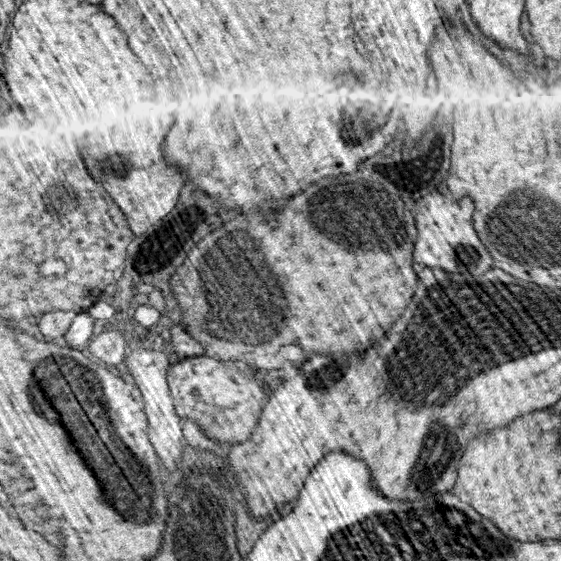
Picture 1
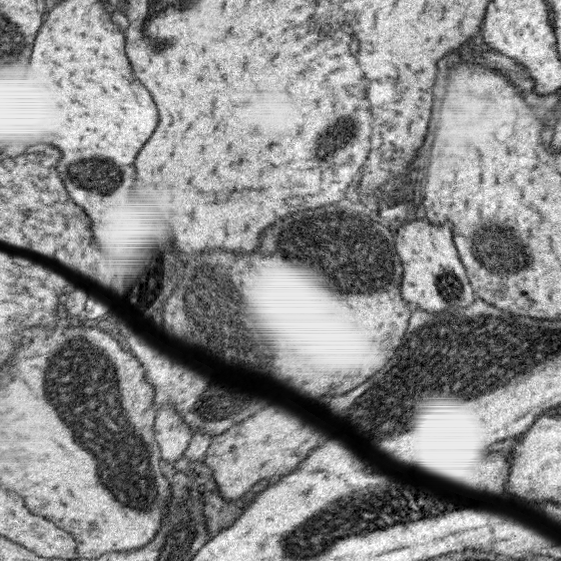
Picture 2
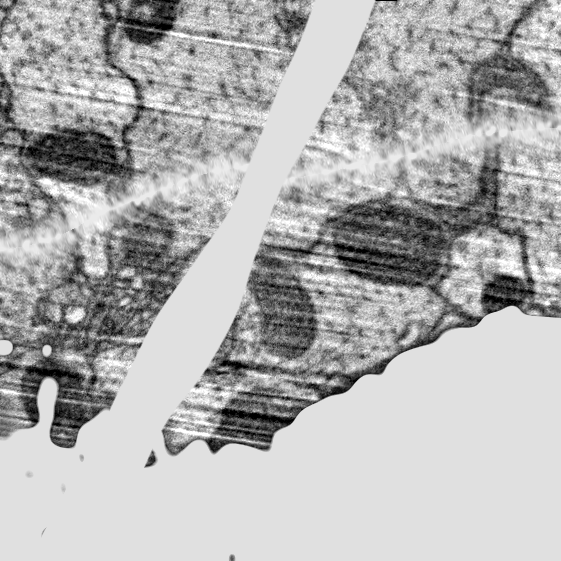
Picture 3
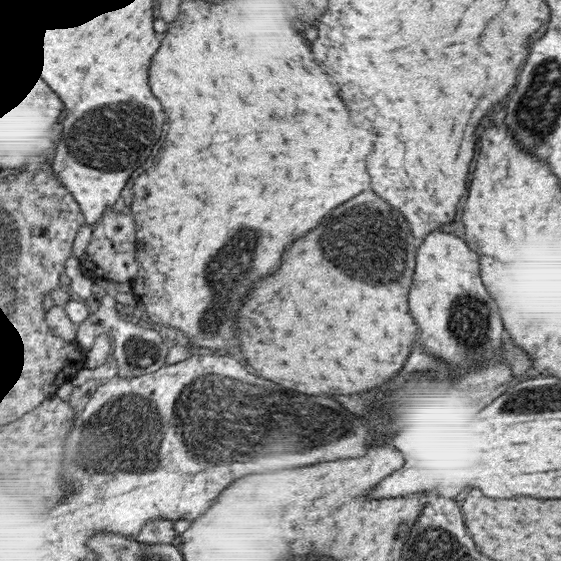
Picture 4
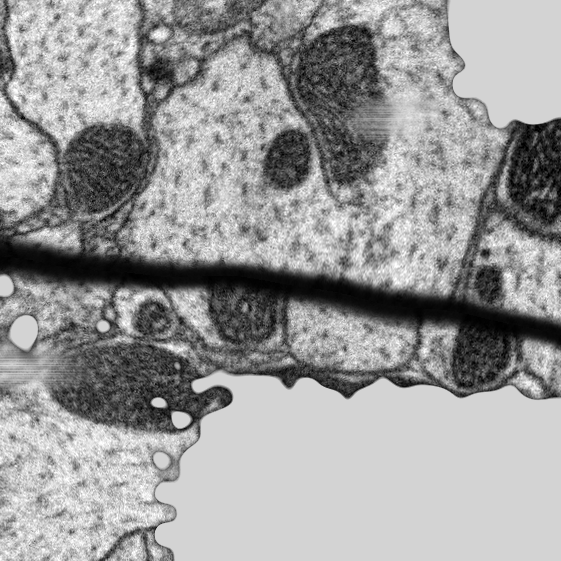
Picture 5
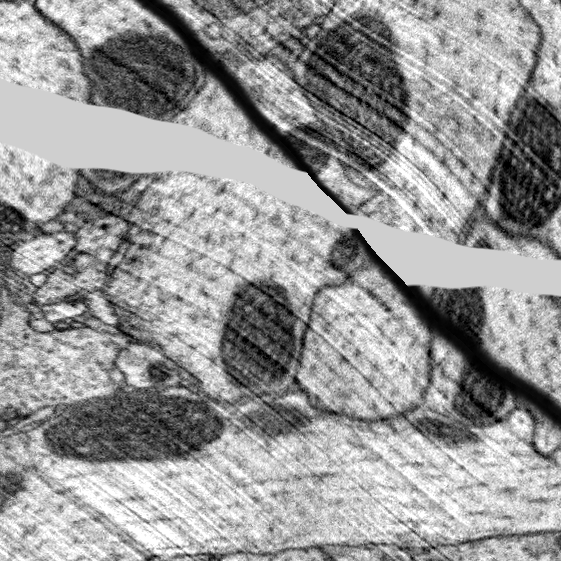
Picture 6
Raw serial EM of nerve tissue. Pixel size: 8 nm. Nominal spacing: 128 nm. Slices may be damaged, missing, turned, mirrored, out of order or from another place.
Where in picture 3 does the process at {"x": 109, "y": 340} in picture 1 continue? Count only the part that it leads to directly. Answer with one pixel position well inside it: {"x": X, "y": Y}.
{"x": 243, "y": 422}

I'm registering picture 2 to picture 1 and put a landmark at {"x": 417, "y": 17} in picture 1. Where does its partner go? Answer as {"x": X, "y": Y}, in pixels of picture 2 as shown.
{"x": 424, "y": 21}

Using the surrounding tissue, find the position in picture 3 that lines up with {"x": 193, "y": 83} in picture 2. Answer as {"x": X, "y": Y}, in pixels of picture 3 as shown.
{"x": 183, "y": 63}

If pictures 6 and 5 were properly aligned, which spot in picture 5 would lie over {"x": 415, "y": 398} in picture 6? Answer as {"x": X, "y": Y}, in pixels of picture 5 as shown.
{"x": 415, "y": 363}

